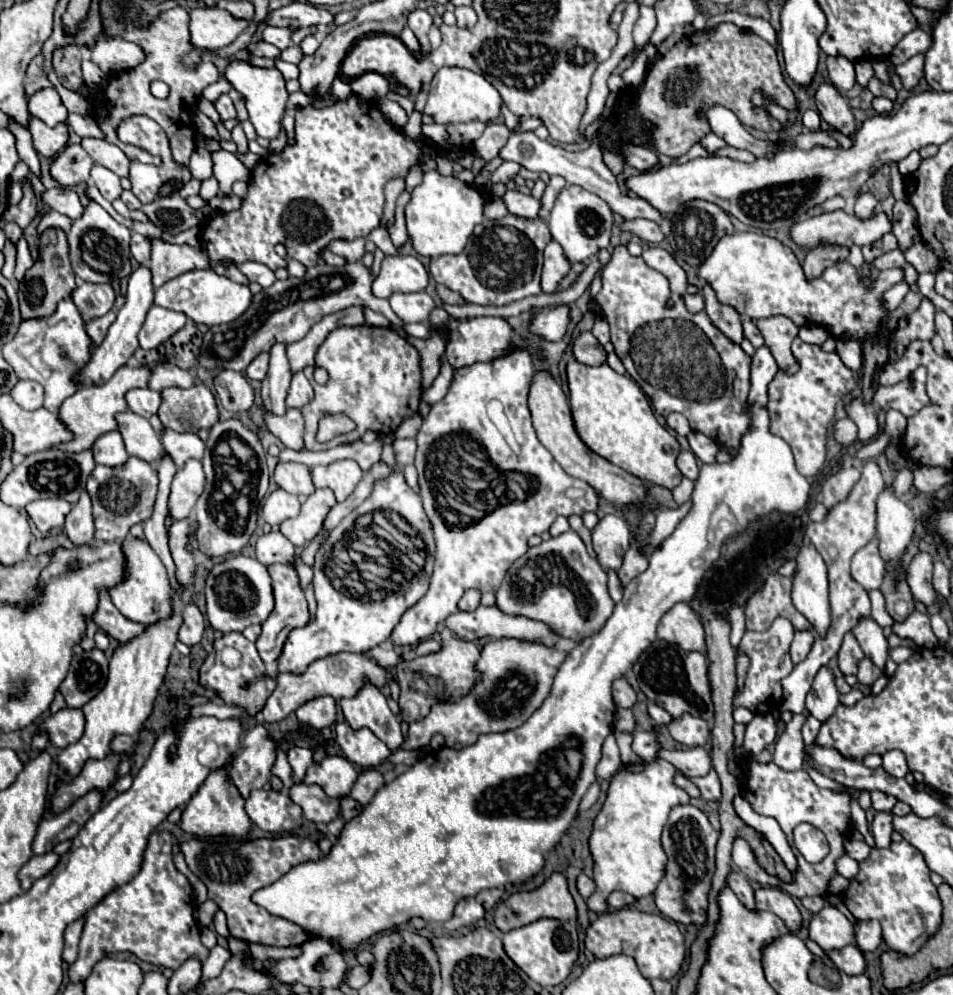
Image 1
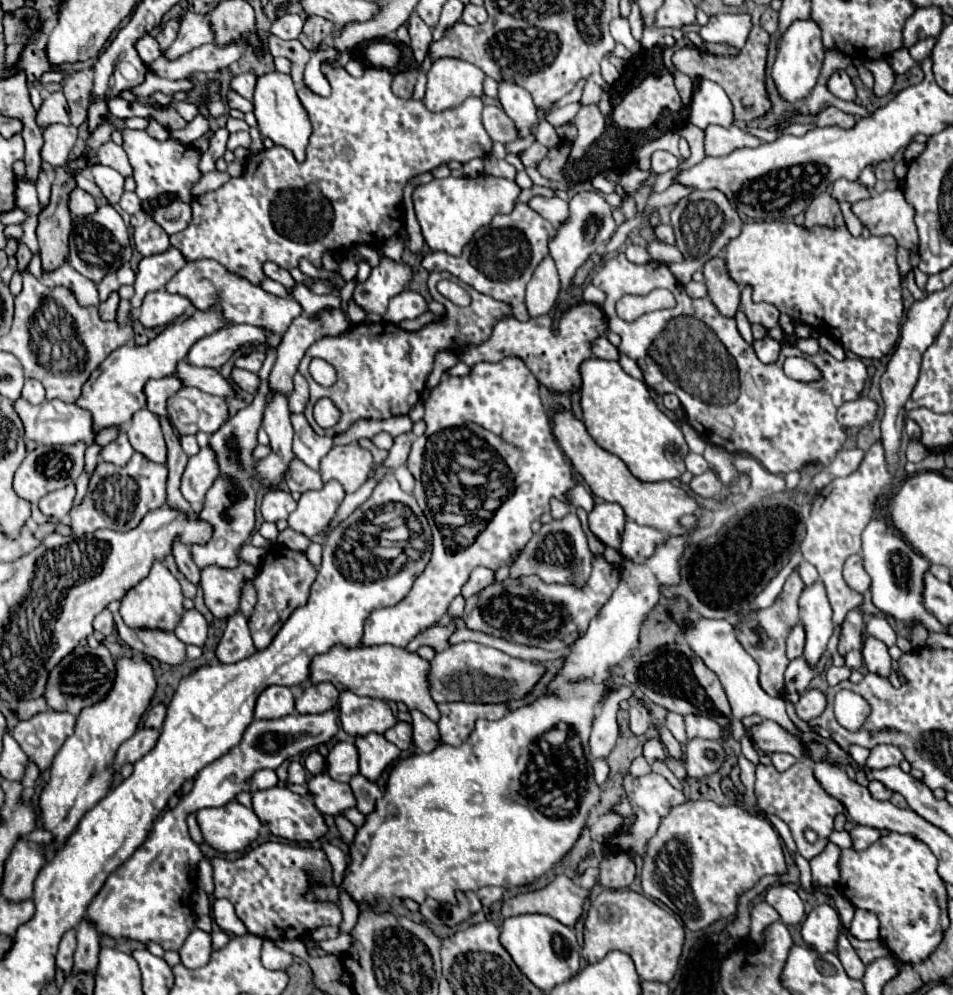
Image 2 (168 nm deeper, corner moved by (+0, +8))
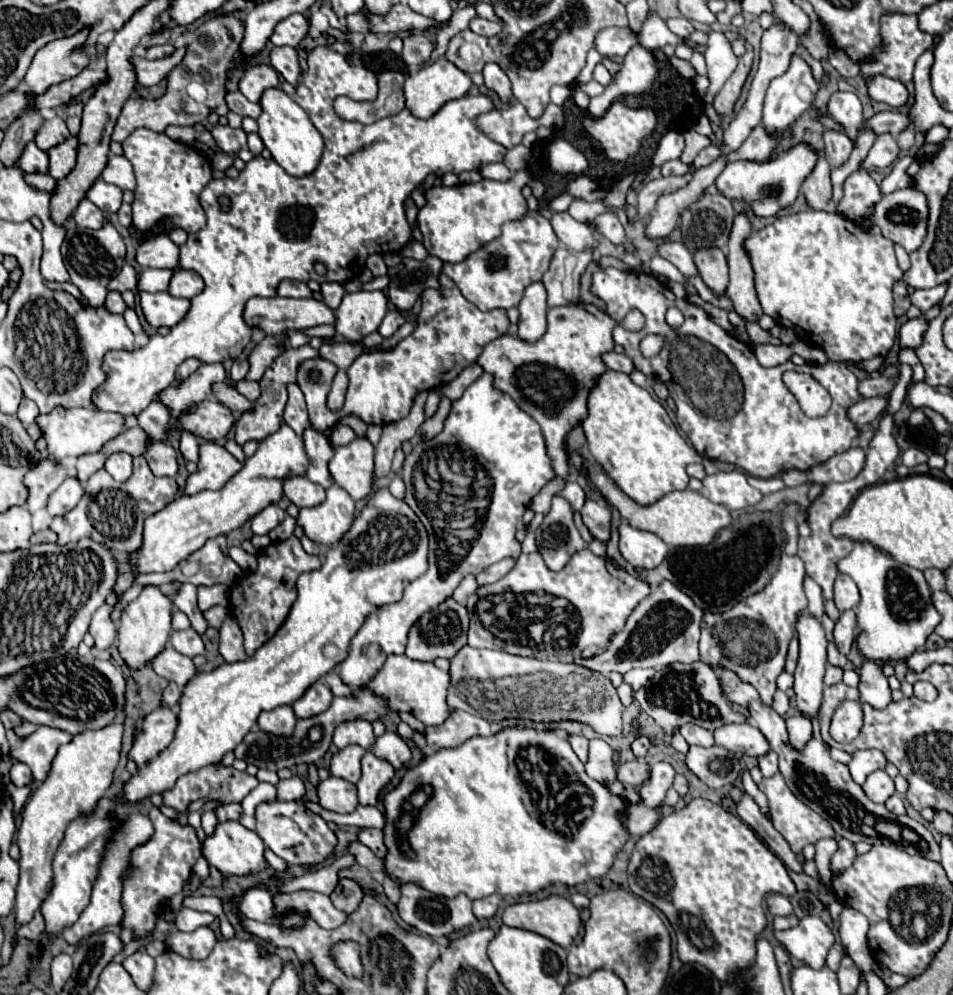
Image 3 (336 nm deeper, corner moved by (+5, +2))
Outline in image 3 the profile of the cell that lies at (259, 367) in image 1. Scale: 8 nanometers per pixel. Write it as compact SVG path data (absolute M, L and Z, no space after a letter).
M241 356L233 362L229 376L231 376L231 380L243 380L247 376L247 372L249 372L249 362L245 356Z

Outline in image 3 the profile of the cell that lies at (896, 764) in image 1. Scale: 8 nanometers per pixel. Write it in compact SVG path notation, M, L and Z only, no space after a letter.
M859 750L853 752L853 760L849 764L851 770L851 778L857 784L863 784L865 778L875 772L875 770L883 770L887 764L887 758L881 750Z

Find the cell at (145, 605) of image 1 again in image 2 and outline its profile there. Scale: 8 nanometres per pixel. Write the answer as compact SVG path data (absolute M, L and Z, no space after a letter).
M154 564L150 574L146 576L146 580L142 580L130 592L126 592L126 596L122 598L120 614L130 628L172 632L184 614L182 600L184 600L184 596L182 596L180 582L172 576L172 572L164 564Z

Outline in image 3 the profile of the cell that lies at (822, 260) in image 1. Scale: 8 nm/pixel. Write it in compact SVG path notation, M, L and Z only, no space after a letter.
M819 152L819 160L815 164L815 170L809 174L809 178L803 182L801 192L807 198L807 206L811 210L825 210L825 212L837 212L837 204L831 200L831 182L829 182L829 164L825 160L825 154Z

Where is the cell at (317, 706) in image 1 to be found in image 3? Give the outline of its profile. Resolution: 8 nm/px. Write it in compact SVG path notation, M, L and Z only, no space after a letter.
M317 680L297 702L293 702L293 710L297 718L311 718L325 712L331 700L333 700L333 694L329 686L325 686L323 680Z

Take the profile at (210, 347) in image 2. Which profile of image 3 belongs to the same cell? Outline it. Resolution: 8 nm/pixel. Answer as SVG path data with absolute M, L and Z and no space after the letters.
M187 358L187 360L177 368L177 378L179 378L179 380L189 378L189 376L197 370L197 366L201 366L201 364L203 364L203 362L197 360L197 358Z

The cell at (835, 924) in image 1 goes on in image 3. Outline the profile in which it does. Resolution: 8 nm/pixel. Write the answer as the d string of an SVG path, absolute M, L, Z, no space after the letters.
M805 916L797 926L775 936L791 956L811 968L823 968L827 952L835 944L831 928L819 916Z

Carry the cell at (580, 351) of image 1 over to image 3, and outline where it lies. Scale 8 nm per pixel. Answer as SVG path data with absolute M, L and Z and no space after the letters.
M605 352L603 356L603 362L607 368L611 370L617 370L617 372L623 372L623 374L631 374L635 368L633 368L633 362L625 356L625 354L617 354L617 352Z

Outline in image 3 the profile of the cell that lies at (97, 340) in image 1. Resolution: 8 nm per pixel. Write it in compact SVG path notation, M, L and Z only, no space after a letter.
M109 292L107 294L107 300L105 300L105 308L111 312L111 314L123 314L125 312L125 302L121 298L119 292Z

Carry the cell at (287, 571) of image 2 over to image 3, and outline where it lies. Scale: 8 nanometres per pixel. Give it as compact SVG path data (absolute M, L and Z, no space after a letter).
M291 536L285 542L273 542L265 550L259 552L259 566L255 572L243 574L235 586L231 588L231 598L229 598L229 608L231 614L237 618L243 638L245 638L245 652L247 656L253 656L257 648L261 648L285 622L291 604L297 598L297 578L303 572L311 572L319 568L319 558L309 556L299 538Z

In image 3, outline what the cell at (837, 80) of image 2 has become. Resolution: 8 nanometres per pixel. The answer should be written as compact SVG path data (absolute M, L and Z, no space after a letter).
M833 92L827 104L829 114L843 126L845 134L855 140L863 126L863 114L861 114L861 102L855 96L855 92Z

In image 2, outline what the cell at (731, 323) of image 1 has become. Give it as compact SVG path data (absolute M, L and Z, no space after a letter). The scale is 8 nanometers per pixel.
M712 258L704 264L704 282L710 300L724 316L734 316L740 306L740 286L730 278L724 258Z

